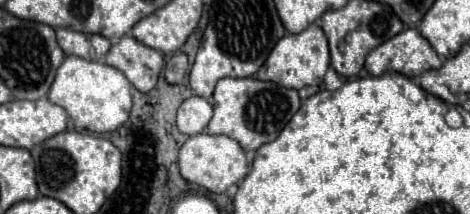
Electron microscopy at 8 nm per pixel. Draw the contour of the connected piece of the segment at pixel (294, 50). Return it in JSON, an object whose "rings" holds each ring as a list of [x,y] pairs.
{"rings":[[[312,23],[308,29],[304,29],[302,33],[286,33],[276,47],[270,51],[268,59],[266,59],[266,71],[264,79],[274,81],[282,87],[290,87],[290,89],[302,89],[308,85],[322,85],[324,81],[324,73],[330,65],[330,51],[328,51],[328,41],[324,31],[320,29],[320,25]]]}

